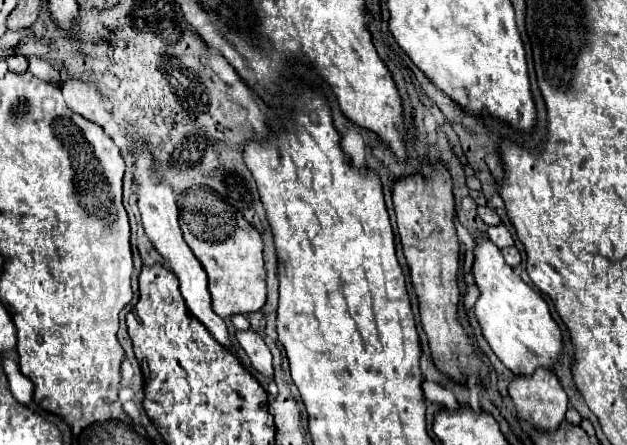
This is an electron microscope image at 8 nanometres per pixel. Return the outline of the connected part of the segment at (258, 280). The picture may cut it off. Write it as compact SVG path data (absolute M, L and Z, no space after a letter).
M238 217L238 229L226 237L226 241L198 241L186 225L180 225L184 241L198 257L208 273L208 289L212 295L212 307L220 317L230 317L234 313L252 313L266 303L266 273L262 259L262 239L260 233L244 219Z

